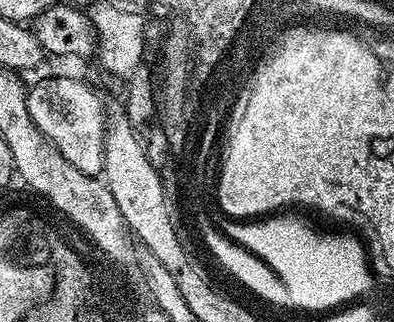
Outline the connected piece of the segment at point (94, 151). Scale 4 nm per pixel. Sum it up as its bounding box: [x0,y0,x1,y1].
[27,78,107,175]

